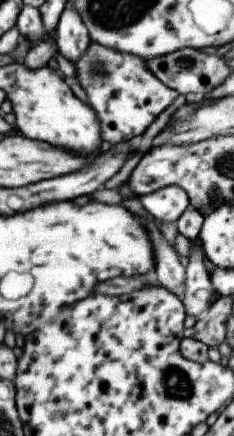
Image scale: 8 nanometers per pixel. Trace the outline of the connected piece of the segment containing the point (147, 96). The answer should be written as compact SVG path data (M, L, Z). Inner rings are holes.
M91 41L79 58L73 64L76 71L75 82L78 82L87 94L87 104L96 113L105 145L139 139L158 115L178 98L179 92L166 86L147 69L146 59L141 56L121 53Z

